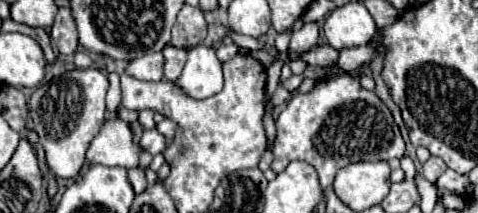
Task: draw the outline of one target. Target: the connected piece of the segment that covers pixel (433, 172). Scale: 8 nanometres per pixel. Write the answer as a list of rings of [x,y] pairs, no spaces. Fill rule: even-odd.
[[[431,156],[431,158],[421,166],[421,174],[423,174],[427,180],[431,180],[431,182],[435,182],[445,170],[447,170],[445,162],[443,162],[441,158],[437,158],[437,156]]]

